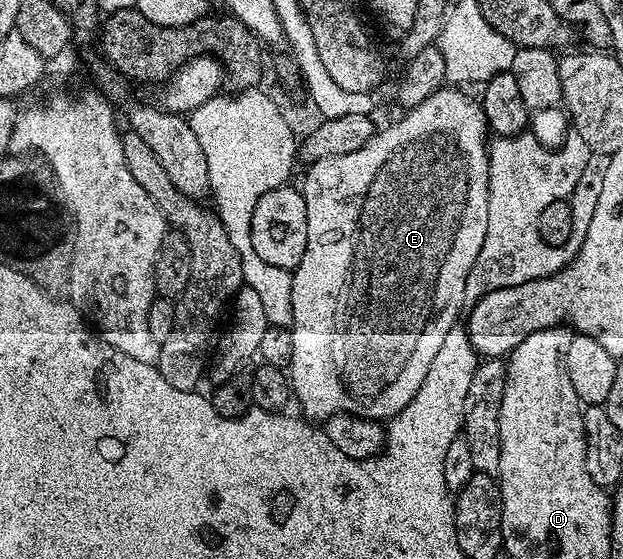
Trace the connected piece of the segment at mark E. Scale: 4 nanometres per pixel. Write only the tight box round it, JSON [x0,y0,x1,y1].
[290,89,490,421]

